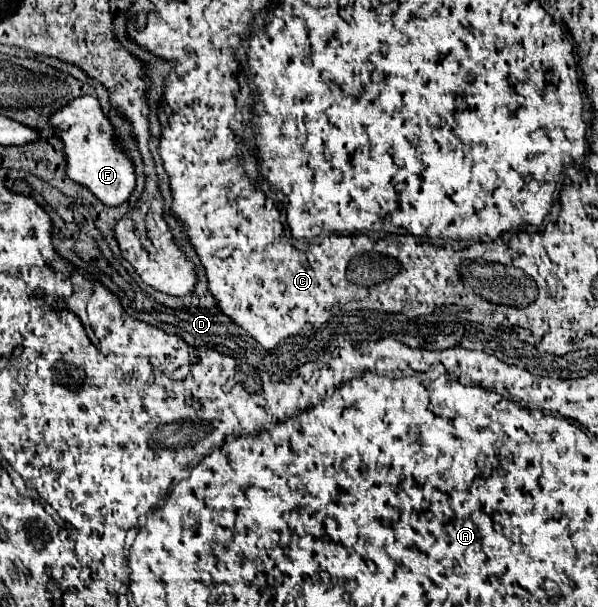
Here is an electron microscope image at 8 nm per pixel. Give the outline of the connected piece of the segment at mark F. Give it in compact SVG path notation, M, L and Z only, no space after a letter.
M86 95L74 103L68 103L62 107L62 111L56 111L52 115L52 125L66 145L70 179L88 187L108 207L118 207L132 197L136 187L132 157L124 151L124 145L116 135L116 127L110 123L108 115L104 115L96 97Z

